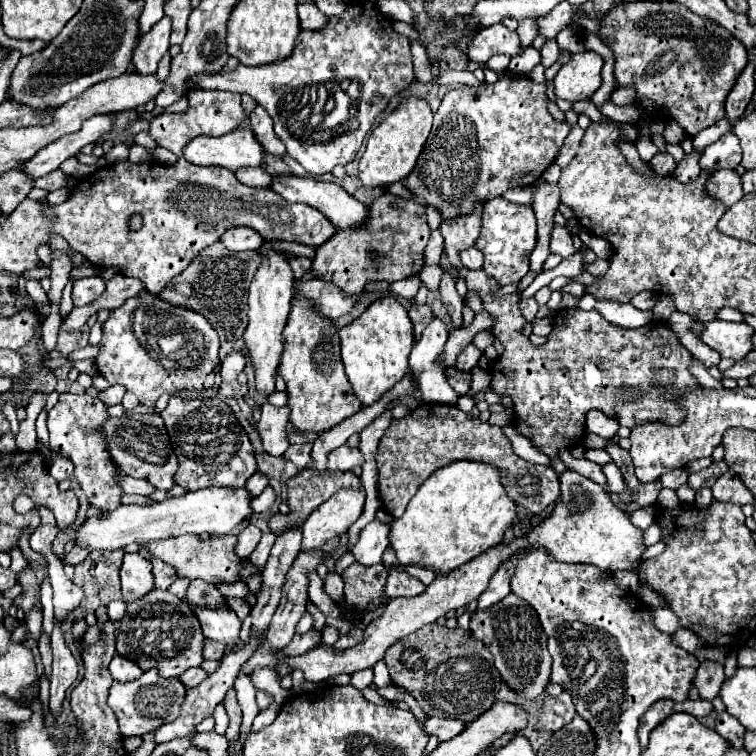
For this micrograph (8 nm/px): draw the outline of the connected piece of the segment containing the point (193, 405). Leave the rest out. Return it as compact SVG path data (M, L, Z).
M170 396L170 402L160 416L164 418L174 454L180 462L176 472L176 484L184 490L198 490L210 486L242 488L246 480L258 470L248 434L236 420L230 406L220 398L194 400Z

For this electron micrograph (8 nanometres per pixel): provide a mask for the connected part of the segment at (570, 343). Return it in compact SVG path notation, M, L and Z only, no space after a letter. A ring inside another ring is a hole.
M474 202L470 214L444 220L440 232L444 236L444 252L456 270L456 276L466 280L468 290L478 292L484 308L496 318L494 332L506 350L490 364L492 390L512 398L516 432L526 436L532 446L548 458L558 458L562 448L572 448L572 444L582 440L582 434L586 432L586 414L590 410L600 410L626 428L646 422L682 422L686 414L682 406L678 406L678 398L682 398L686 390L698 390L700 384L688 372L692 354L668 326L650 322L642 328L626 330L606 322L596 310L584 312L580 308L570 308L554 314L554 328L542 346L534 346L529 337L522 334L522 324L526 320L520 314L520 294L498 296L496 292L500 286L494 278L488 278L486 272L466 270L460 262L460 252L474 246L480 234L482 206L484 202ZM656 368L670 368L680 374L680 380L674 380L672 398L656 388Z

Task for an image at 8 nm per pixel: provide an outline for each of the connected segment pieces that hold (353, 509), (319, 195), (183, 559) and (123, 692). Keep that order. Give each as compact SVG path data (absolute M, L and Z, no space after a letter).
M338 490L330 500L326 500L324 504L320 504L310 514L310 518L306 520L306 524L302 526L302 534L304 534L304 538L302 538L302 550L320 548L332 536L346 534L348 528L360 518L362 508L364 508L364 498L366 498L364 490Z
M274 176L270 188L280 194L286 202L304 202L310 204L314 208L318 208L324 216L328 216L338 230L346 230L350 226L358 226L364 218L368 208L358 202L354 196L350 196L340 184L336 182L320 182L320 180L312 180L312 178L298 178L298 176Z
M186 534L180 538L168 538L168 540L154 540L144 544L146 552L150 556L162 558L164 562L172 564L178 570L178 576L188 576L190 580L202 578L206 582L218 584L218 582L236 582L238 570L240 570L240 558L234 554L234 542L236 536L220 536L220 538L208 538L202 542L194 534Z
M156 670L144 672L134 682L114 682L108 696L108 706L114 710L122 736L144 736L158 726L172 722L180 714L182 698L186 696L186 688L178 678L160 678Z

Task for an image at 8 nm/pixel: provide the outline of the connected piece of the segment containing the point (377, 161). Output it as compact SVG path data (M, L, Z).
M420 98L404 100L390 116L386 116L380 126L368 134L366 152L360 158L360 180L364 186L388 186L404 180L410 170L414 170L416 160L428 140L432 128L432 110Z

